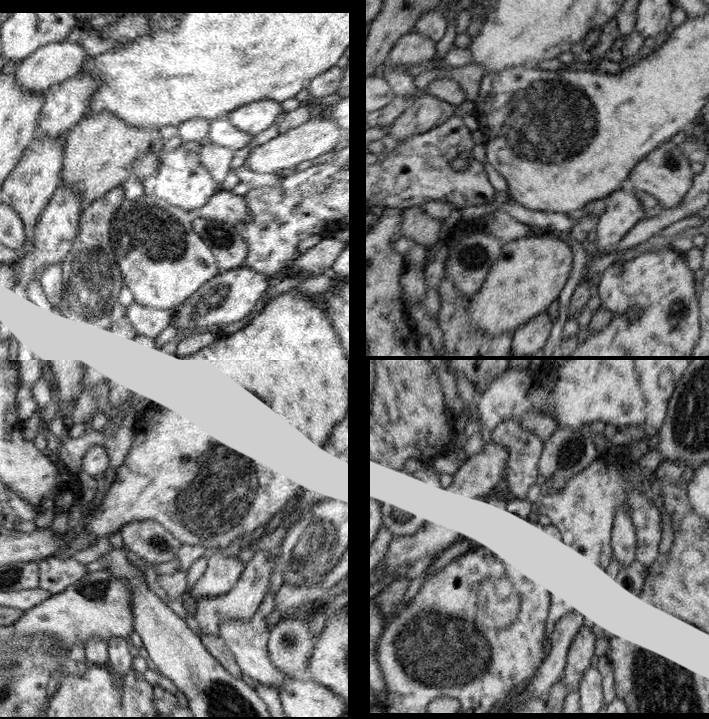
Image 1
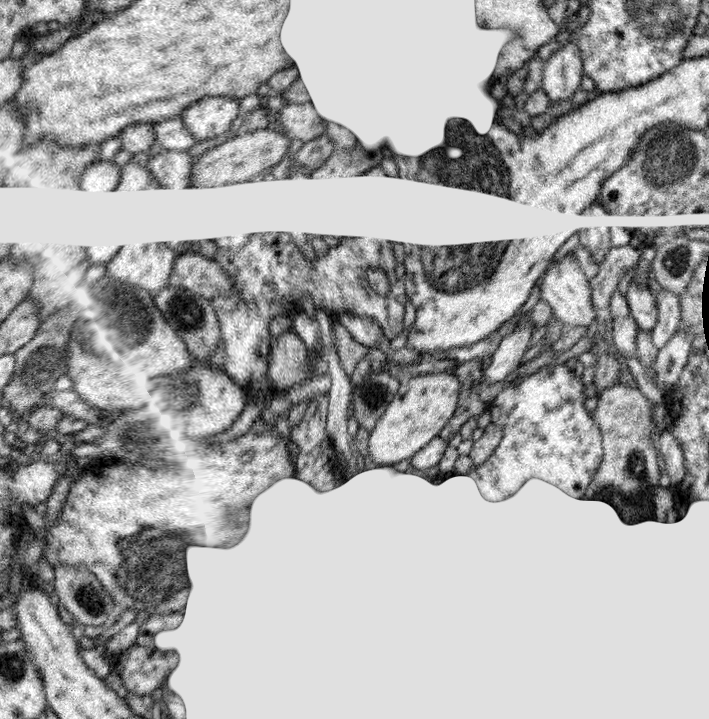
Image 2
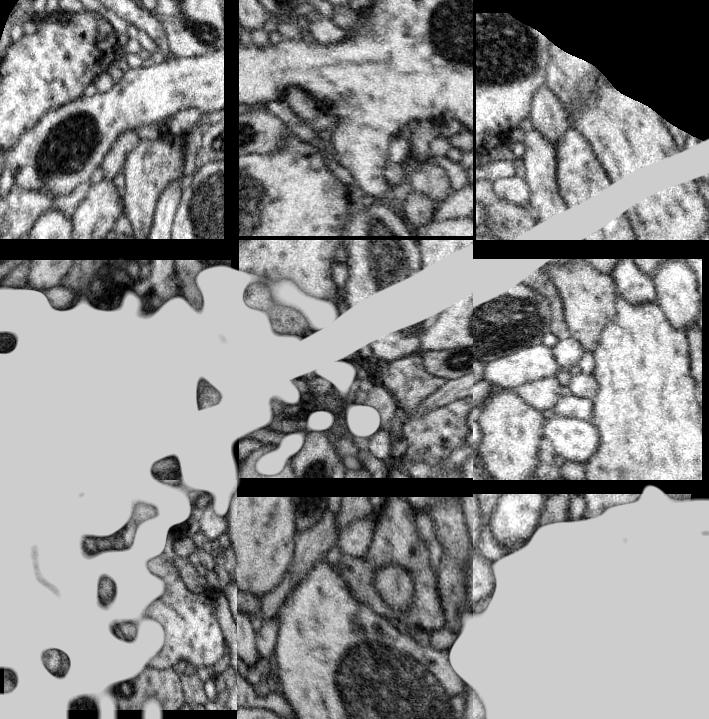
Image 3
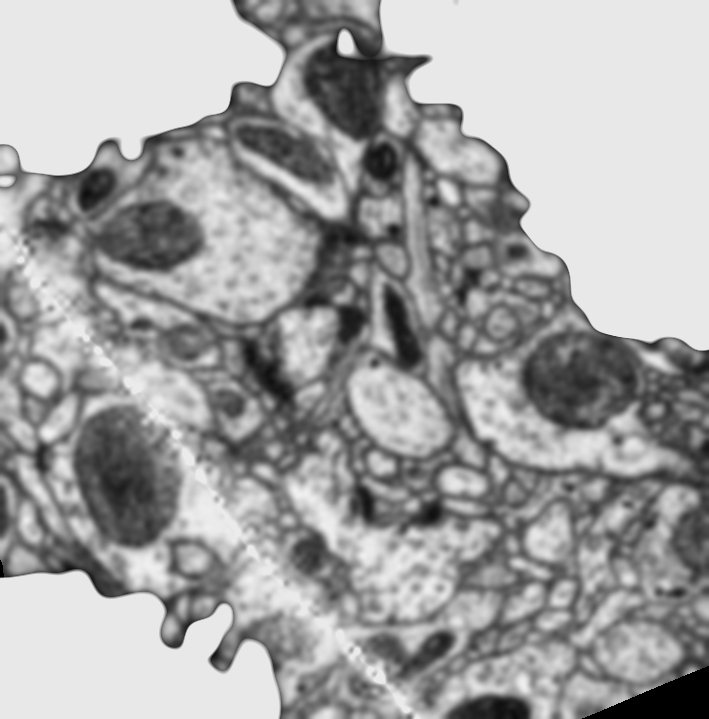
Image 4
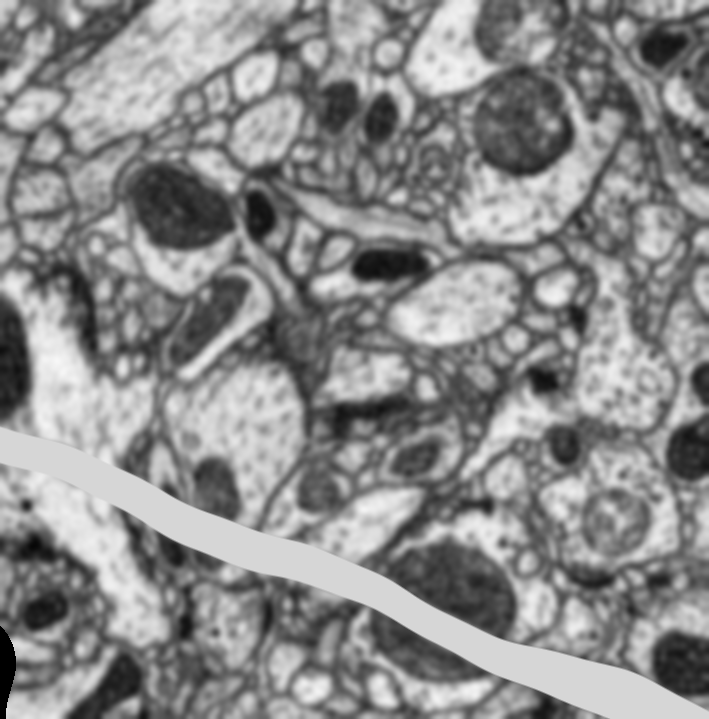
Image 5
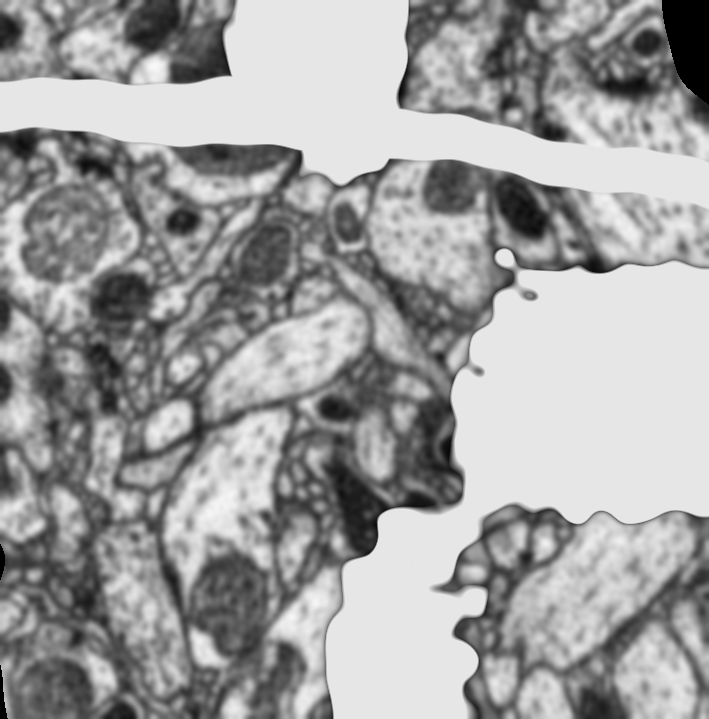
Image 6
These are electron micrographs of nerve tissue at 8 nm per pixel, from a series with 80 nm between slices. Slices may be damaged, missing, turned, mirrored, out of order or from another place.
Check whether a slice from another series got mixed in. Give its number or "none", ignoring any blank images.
none

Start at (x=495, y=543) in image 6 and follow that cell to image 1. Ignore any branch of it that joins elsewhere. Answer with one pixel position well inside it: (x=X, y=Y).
(x=256, y=117)

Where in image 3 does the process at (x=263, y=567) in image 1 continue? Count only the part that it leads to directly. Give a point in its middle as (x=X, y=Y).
(x=147, y=174)

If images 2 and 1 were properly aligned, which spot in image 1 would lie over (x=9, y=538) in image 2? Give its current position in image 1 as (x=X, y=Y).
(x=73, y=505)

